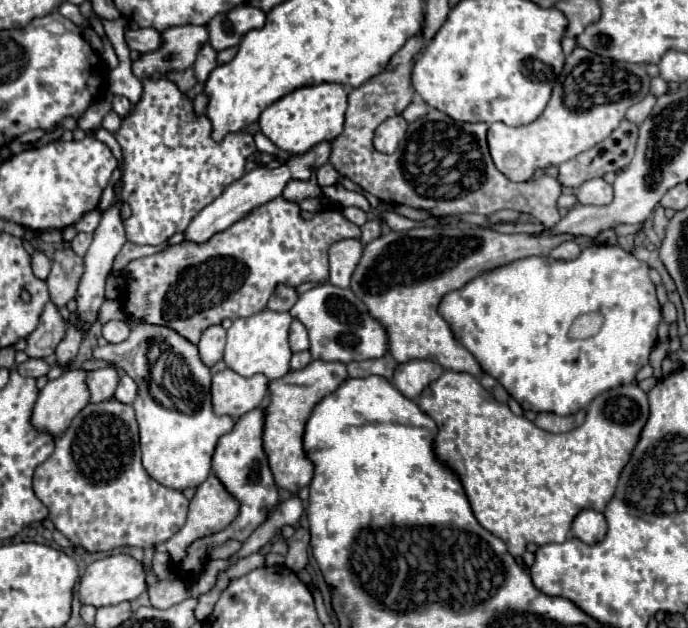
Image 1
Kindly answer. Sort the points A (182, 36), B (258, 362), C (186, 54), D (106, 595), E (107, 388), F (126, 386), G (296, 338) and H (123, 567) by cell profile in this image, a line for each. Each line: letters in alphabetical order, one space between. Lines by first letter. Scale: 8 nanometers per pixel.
A C
B
D H
E
F
G

